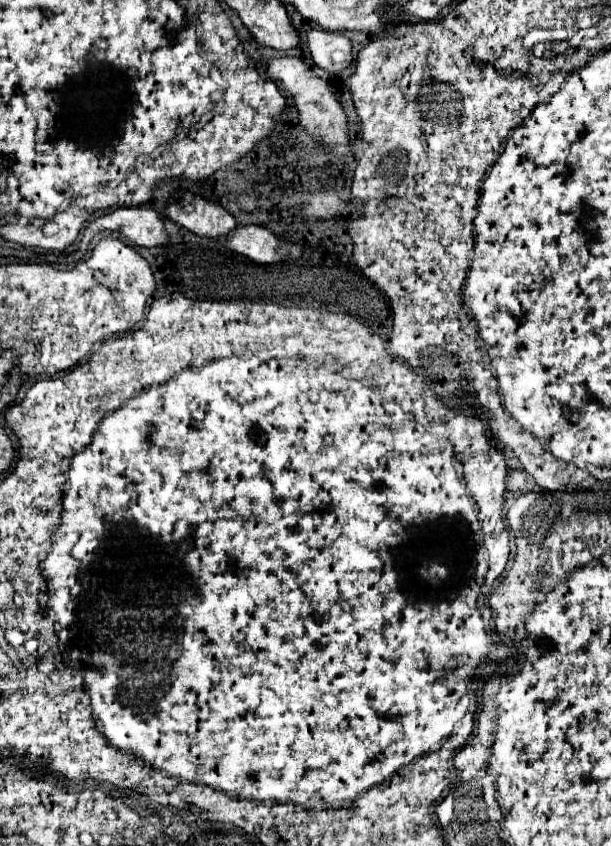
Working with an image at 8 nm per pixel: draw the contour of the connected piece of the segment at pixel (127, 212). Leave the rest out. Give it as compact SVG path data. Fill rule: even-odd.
M116 208L100 218L96 218L84 232L84 242L88 242L94 234L102 232L96 228L112 228L110 232L120 232L126 240L138 244L138 246L146 246L146 248L154 248L154 246L162 246L168 242L164 226L162 226L162 218L158 216L158 212L154 212L152 208Z

